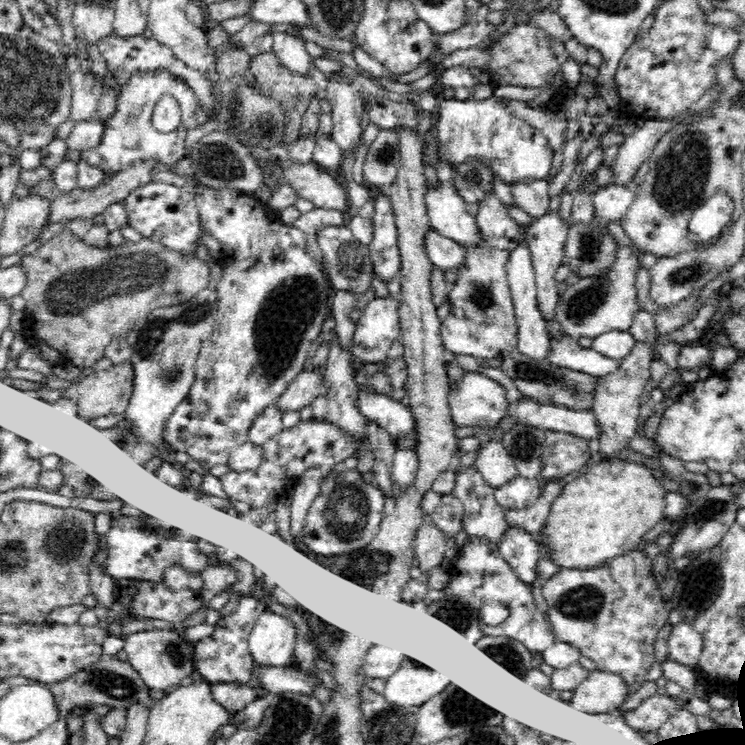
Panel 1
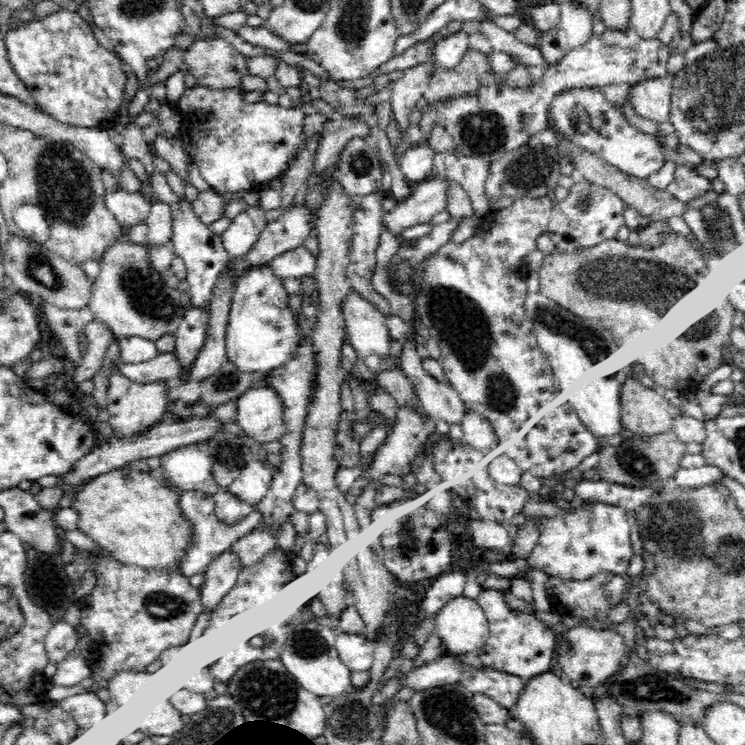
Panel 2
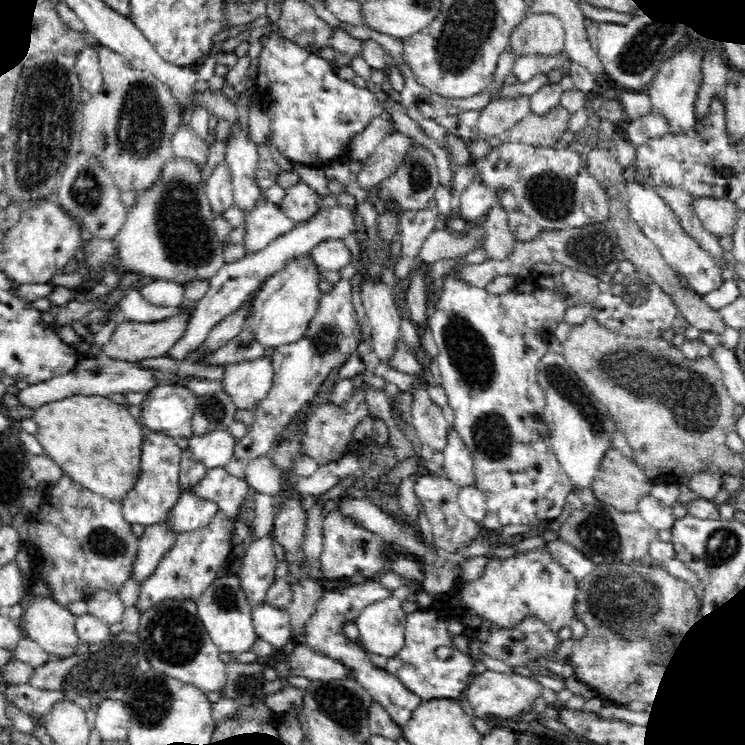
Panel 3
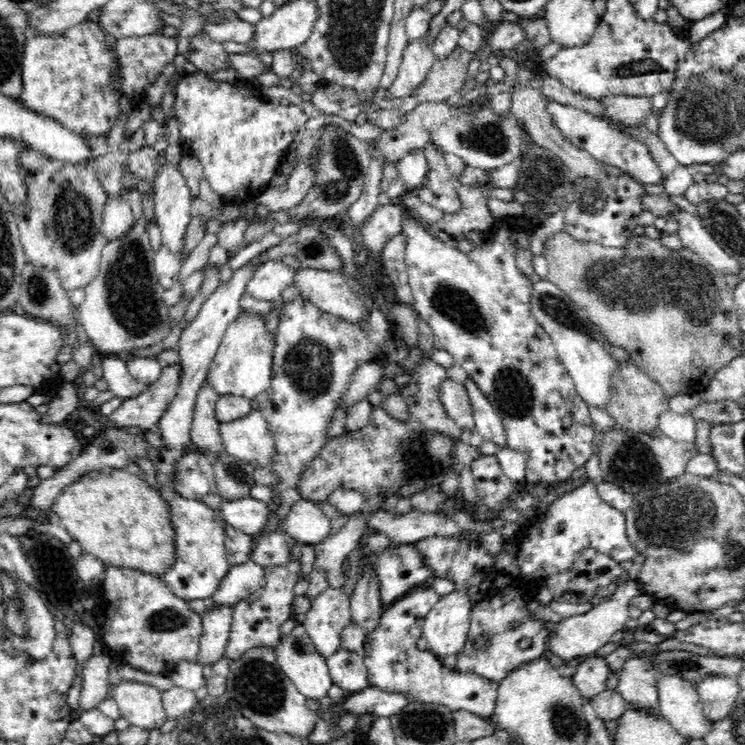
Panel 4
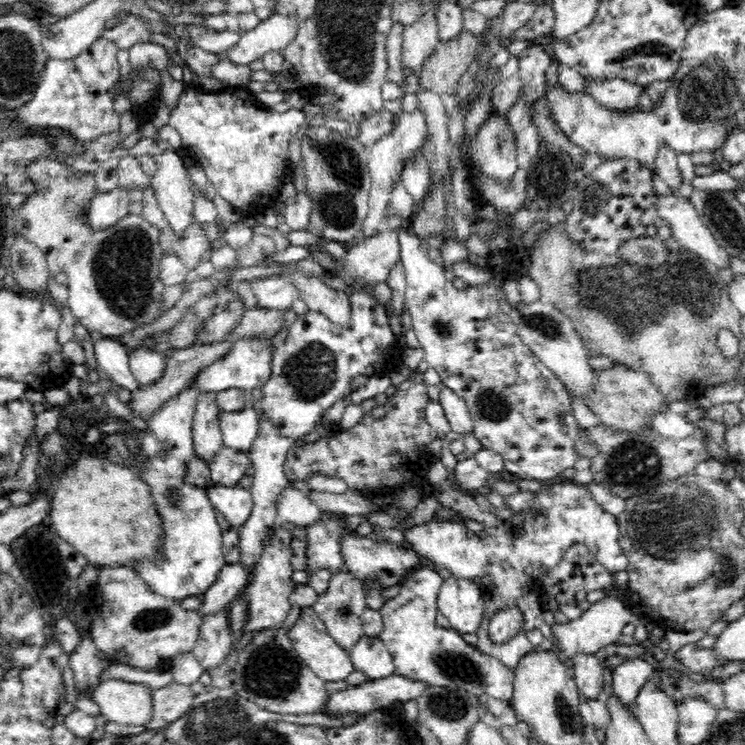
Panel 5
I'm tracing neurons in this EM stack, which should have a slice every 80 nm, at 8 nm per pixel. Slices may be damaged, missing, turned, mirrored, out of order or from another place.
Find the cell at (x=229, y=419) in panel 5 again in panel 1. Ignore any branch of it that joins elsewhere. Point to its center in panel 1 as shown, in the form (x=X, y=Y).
(x=477, y=401)

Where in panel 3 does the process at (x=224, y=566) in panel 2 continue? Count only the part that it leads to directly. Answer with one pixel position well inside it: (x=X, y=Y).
(x=153, y=543)

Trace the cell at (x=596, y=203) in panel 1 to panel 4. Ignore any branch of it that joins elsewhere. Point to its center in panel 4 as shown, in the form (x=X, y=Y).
(x=117, y=219)

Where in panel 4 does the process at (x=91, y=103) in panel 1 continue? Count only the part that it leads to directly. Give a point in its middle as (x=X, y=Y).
(x=630, y=111)

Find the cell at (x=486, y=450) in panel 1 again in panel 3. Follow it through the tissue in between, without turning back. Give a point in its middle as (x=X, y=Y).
(x=216, y=450)

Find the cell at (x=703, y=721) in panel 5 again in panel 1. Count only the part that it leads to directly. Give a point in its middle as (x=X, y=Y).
(x=25, y=710)

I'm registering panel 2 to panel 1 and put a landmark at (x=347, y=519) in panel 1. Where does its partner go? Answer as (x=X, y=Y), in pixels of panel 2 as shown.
(x=409, y=537)

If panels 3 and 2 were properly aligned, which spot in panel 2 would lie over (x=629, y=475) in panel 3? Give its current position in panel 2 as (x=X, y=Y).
(x=648, y=400)

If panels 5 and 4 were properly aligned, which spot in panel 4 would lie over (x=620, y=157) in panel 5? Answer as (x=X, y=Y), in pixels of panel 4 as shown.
(x=620, y=165)

